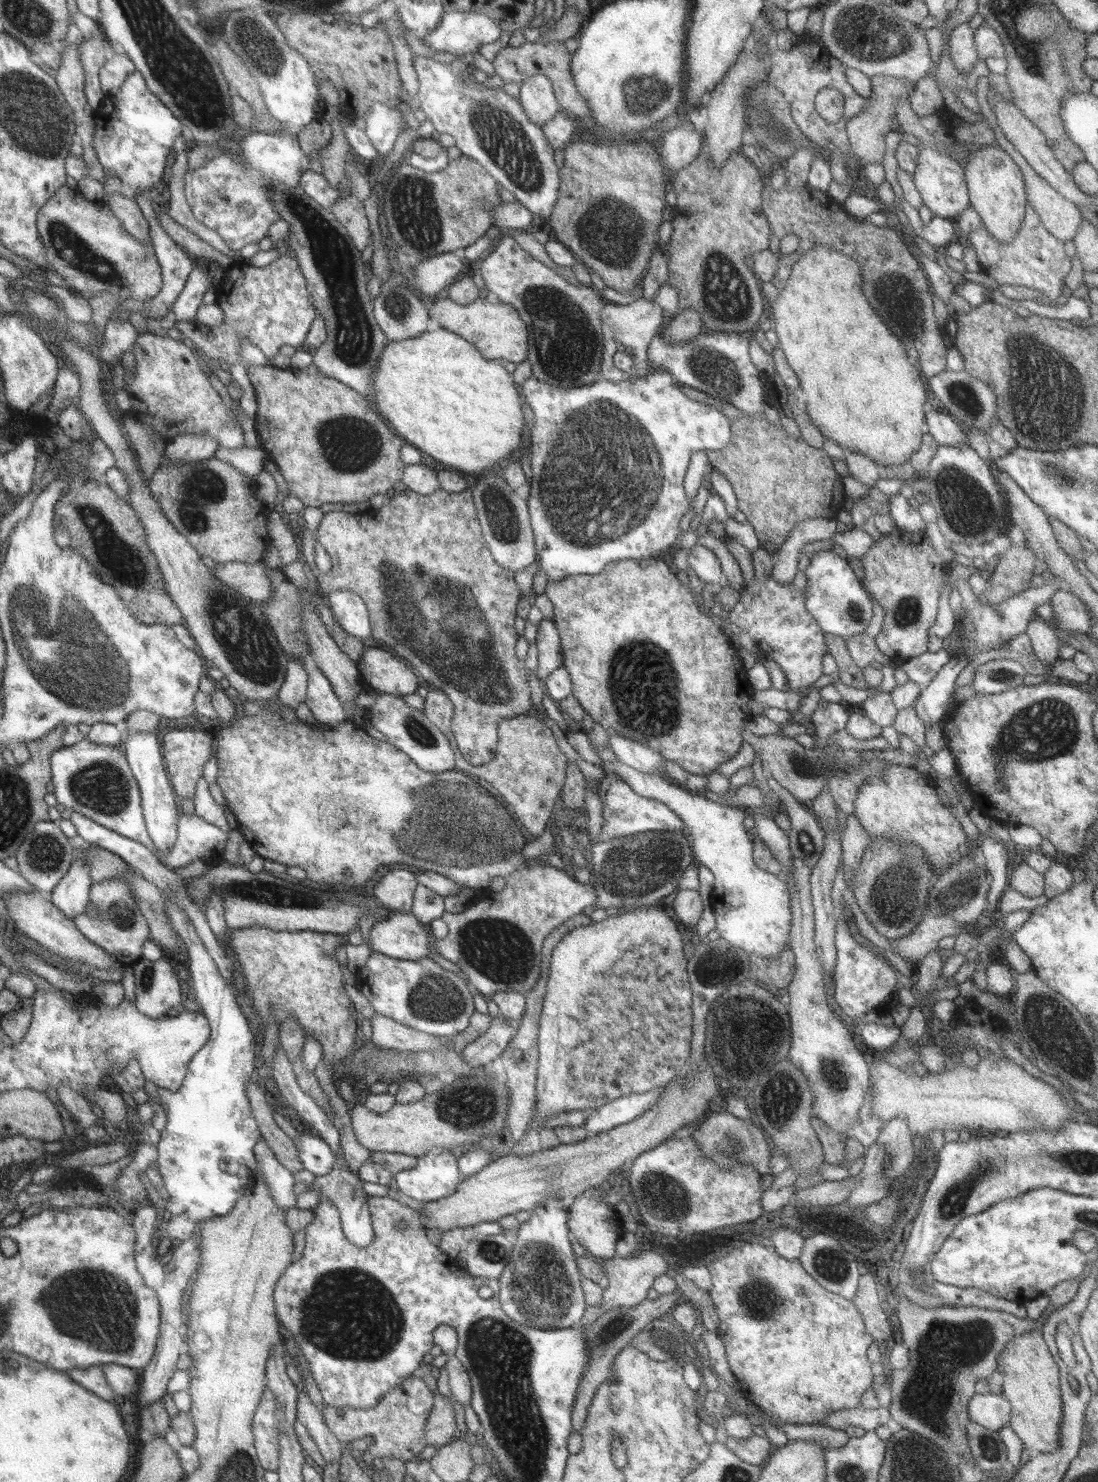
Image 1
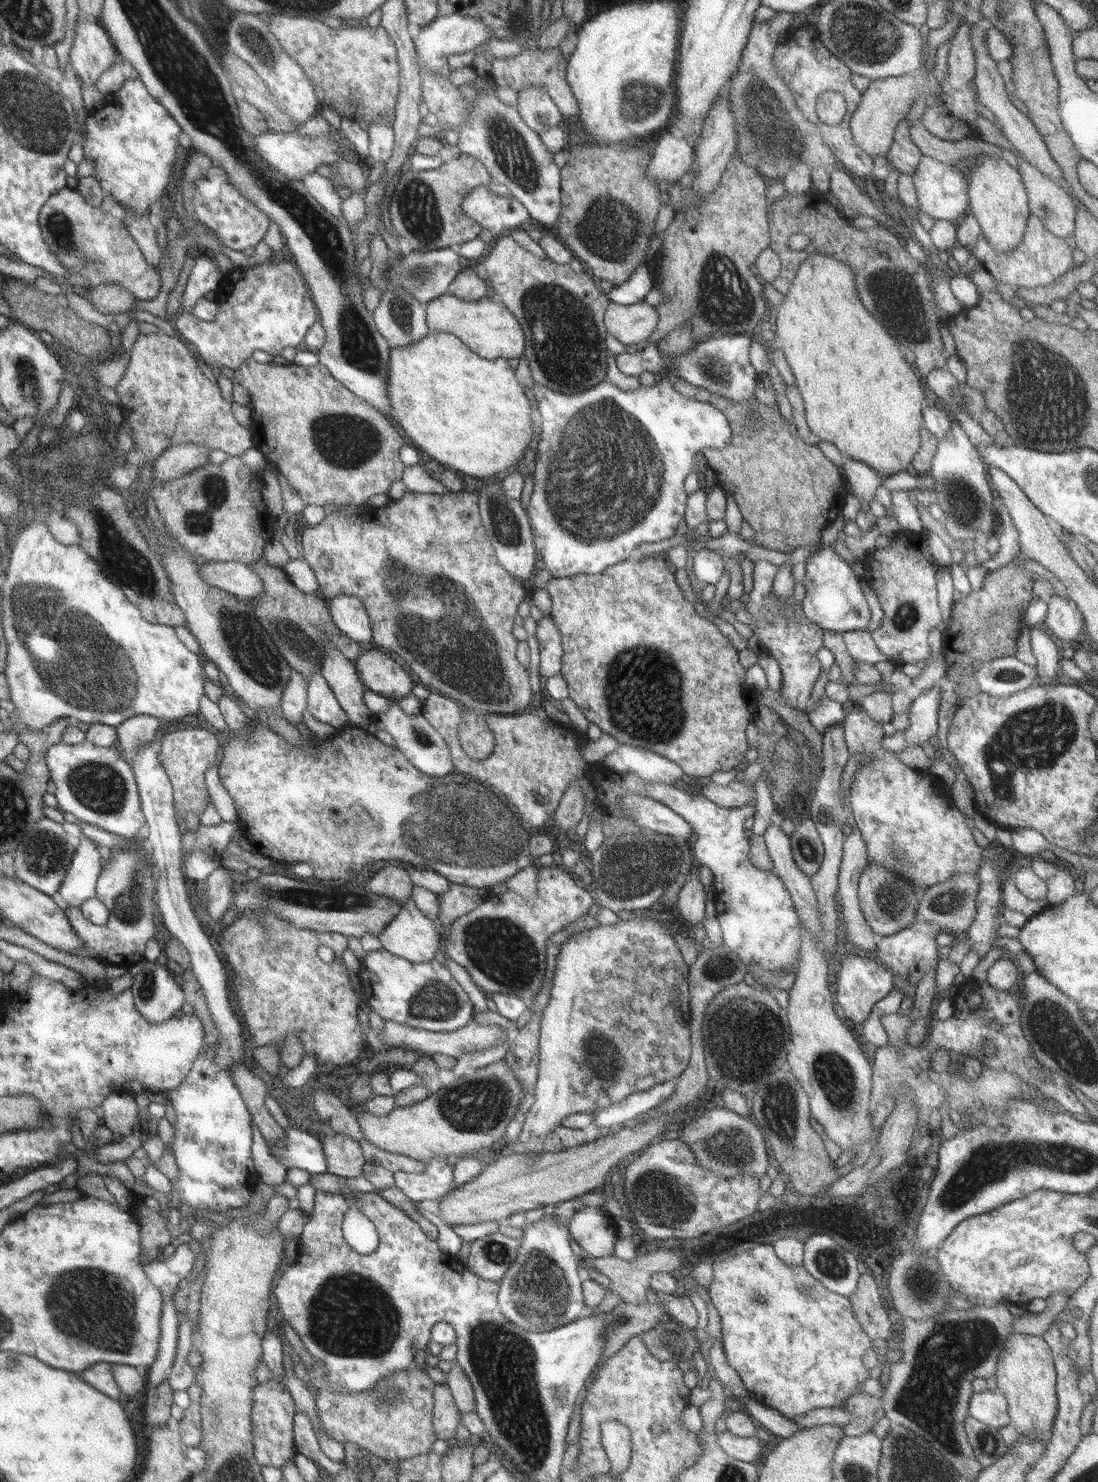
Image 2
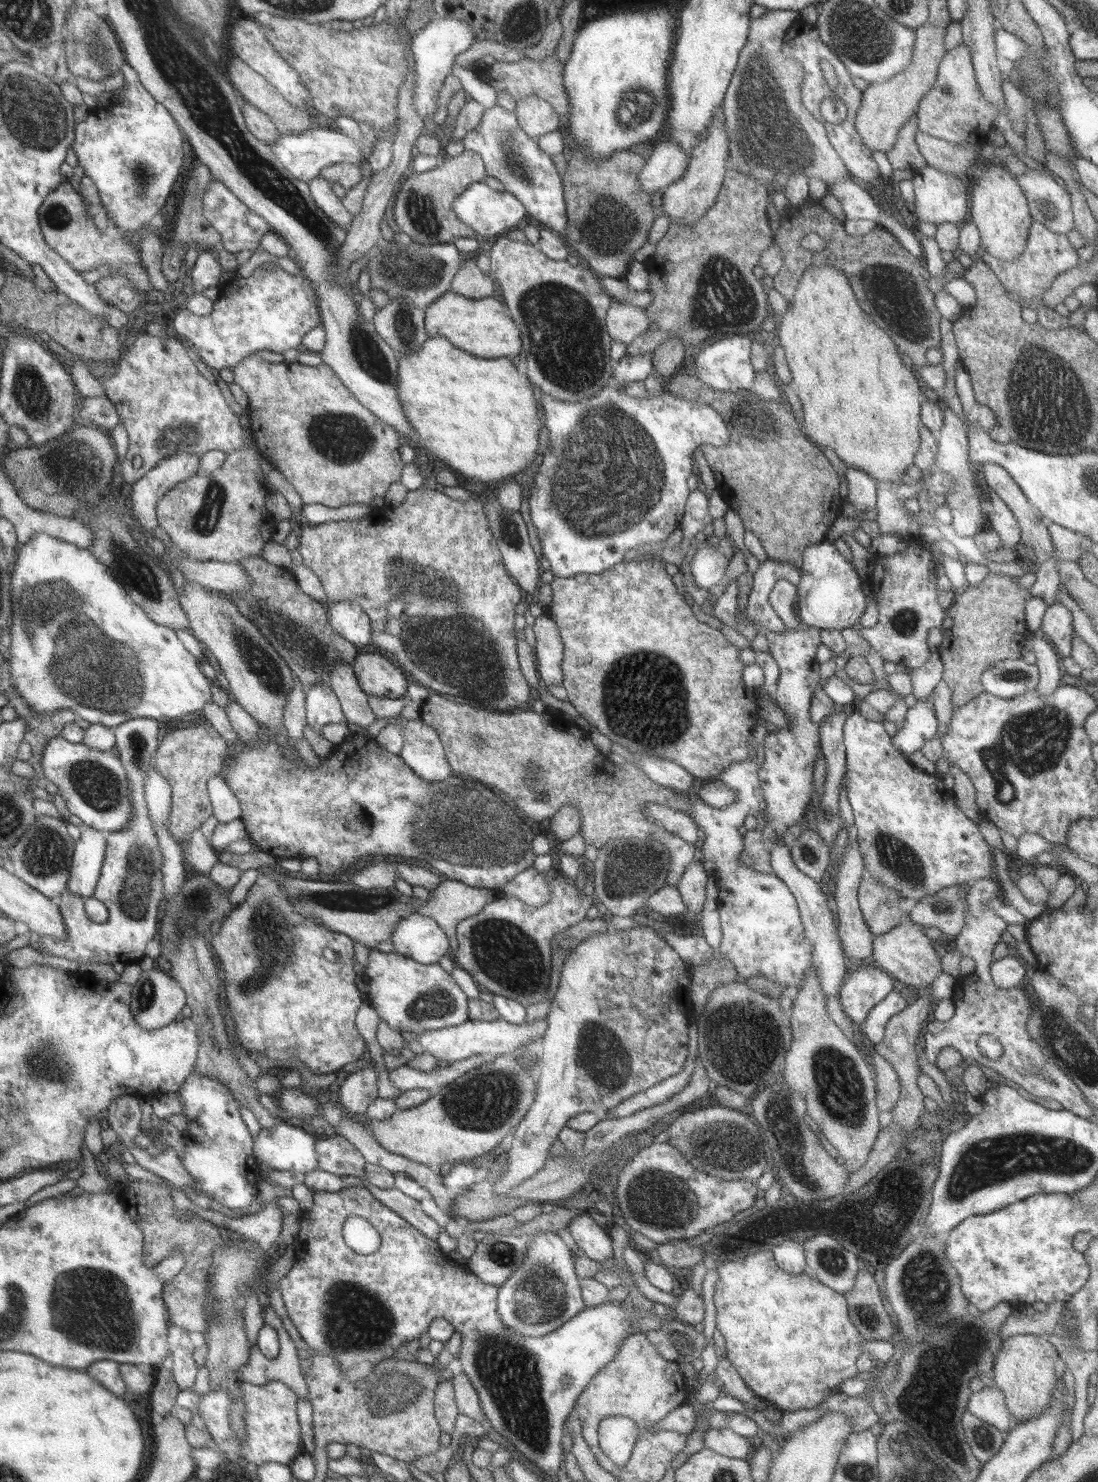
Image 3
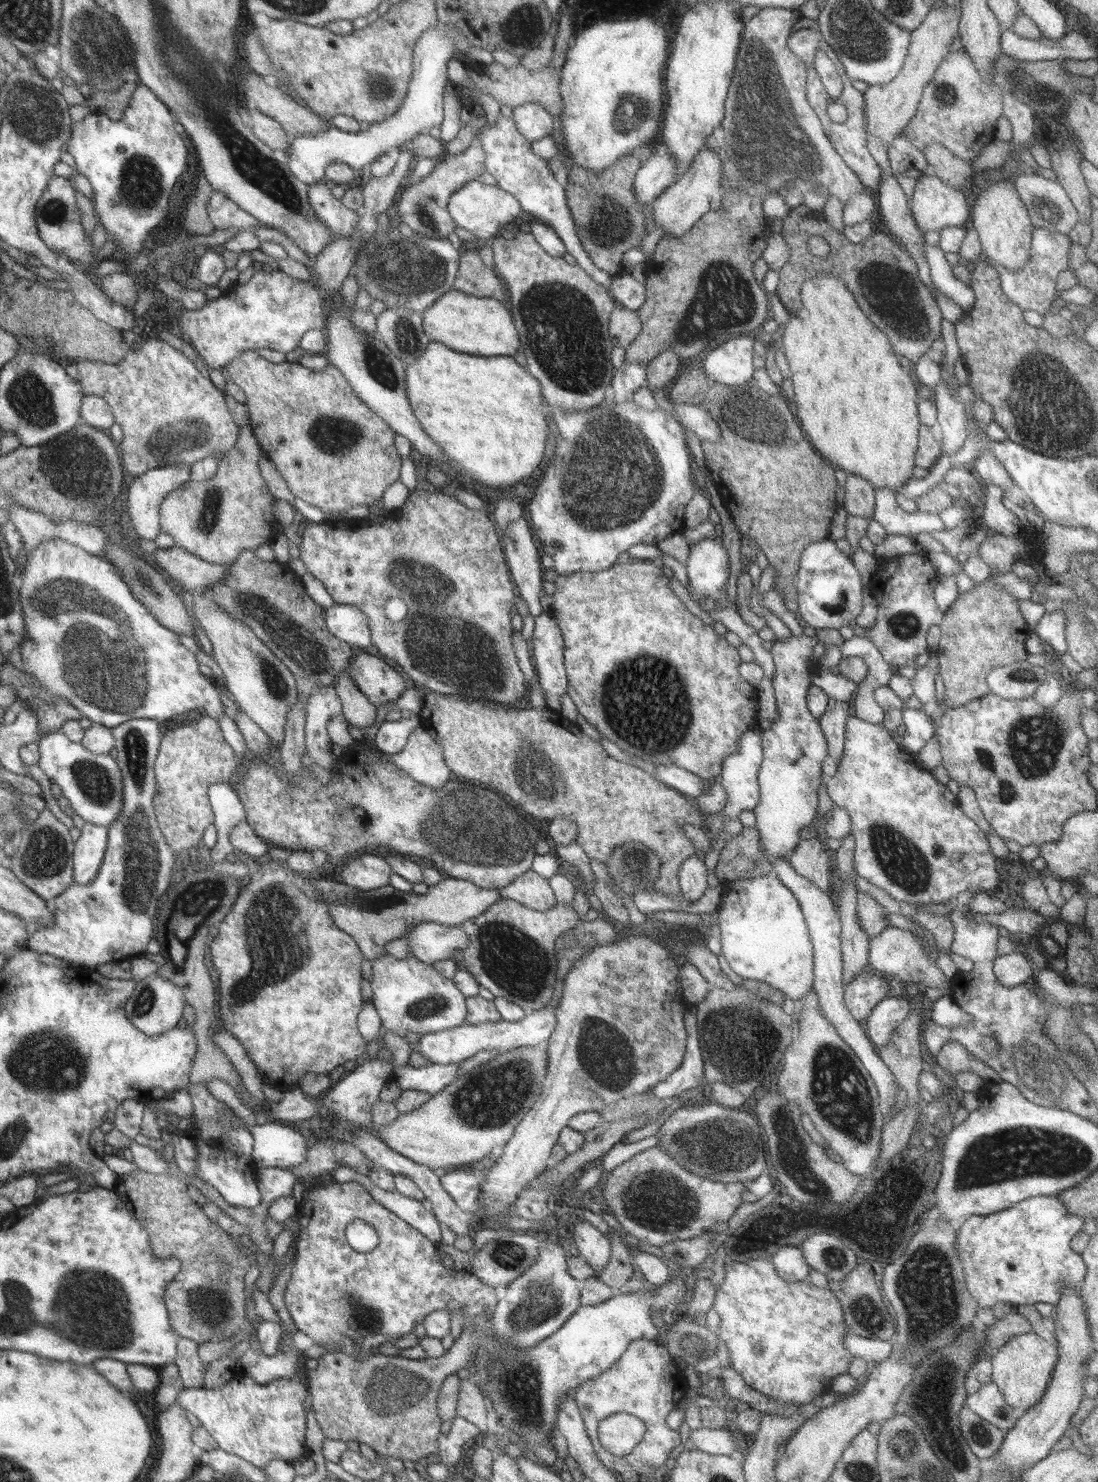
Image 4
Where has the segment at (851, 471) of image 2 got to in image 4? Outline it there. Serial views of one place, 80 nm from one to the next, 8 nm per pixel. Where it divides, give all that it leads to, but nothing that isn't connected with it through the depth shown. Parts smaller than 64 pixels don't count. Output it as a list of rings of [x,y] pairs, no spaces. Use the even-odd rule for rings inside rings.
[[[848,474],[844,490],[844,510],[853,517],[869,518],[875,511],[875,488],[867,480]]]

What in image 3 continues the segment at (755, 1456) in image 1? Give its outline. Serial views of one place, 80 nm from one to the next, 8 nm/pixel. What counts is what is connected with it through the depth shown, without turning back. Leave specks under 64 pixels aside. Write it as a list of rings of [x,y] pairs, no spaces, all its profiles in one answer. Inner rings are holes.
[[[728,1427],[723,1429],[708,1429],[703,1432],[705,1448],[728,1458],[748,1460],[752,1454],[752,1440],[736,1434]]]

